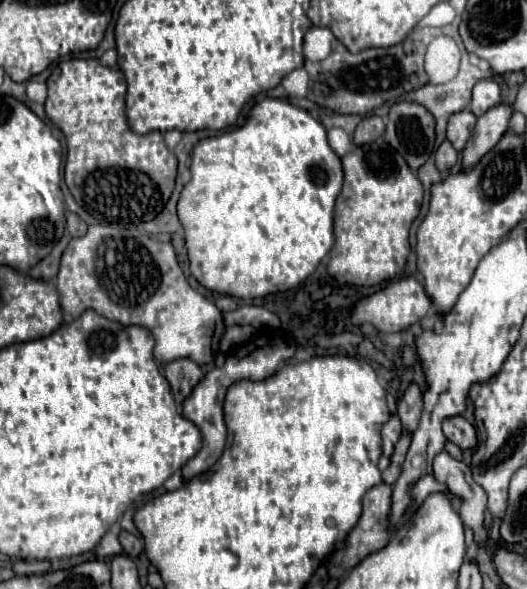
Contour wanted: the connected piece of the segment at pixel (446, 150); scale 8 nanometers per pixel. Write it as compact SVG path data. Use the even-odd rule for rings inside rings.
M445 140L437 152L435 152L435 158L437 158L437 168L439 172L449 172L457 166L457 160L459 160L459 152L453 148L453 144L449 140Z

